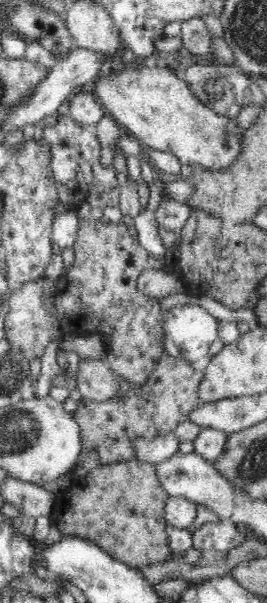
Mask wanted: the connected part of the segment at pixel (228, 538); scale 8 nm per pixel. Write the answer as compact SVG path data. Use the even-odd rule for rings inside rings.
M212 517L199 529L190 531L193 549L205 551L215 550L220 553L237 548L246 540L245 531L230 520L212 520Z

